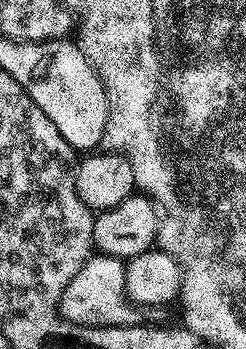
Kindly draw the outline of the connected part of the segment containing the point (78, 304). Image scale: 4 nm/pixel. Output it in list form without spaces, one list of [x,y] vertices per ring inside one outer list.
[[[92,255],[79,268],[79,273],[71,279],[69,286],[65,286],[59,299],[60,316],[70,324],[80,324],[86,328],[122,328],[136,323],[136,309],[127,299],[124,271],[124,261],[114,256]]]

